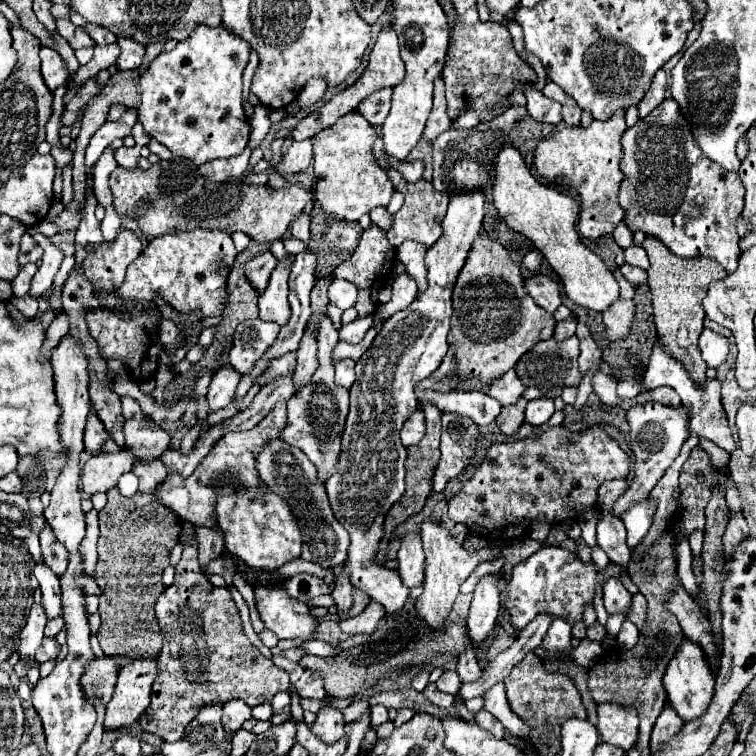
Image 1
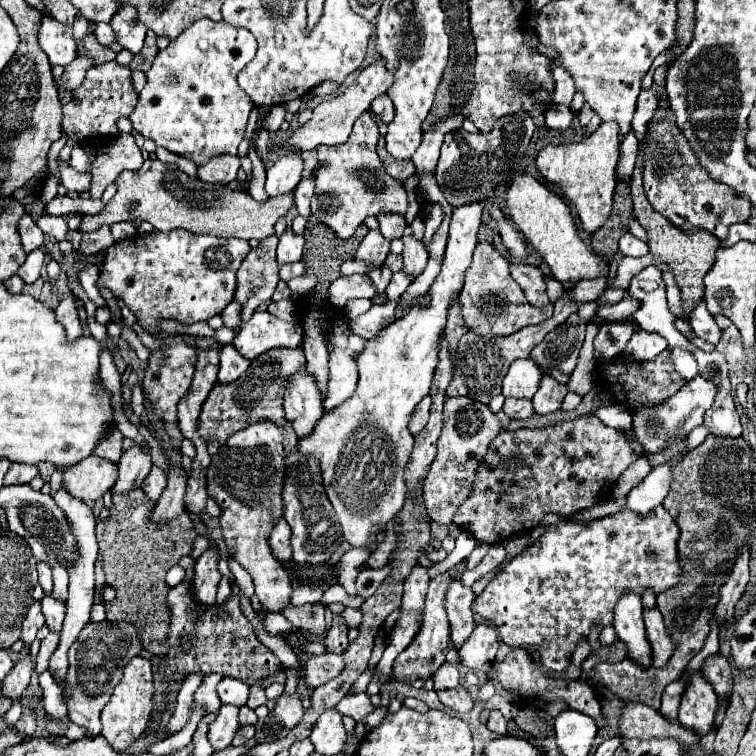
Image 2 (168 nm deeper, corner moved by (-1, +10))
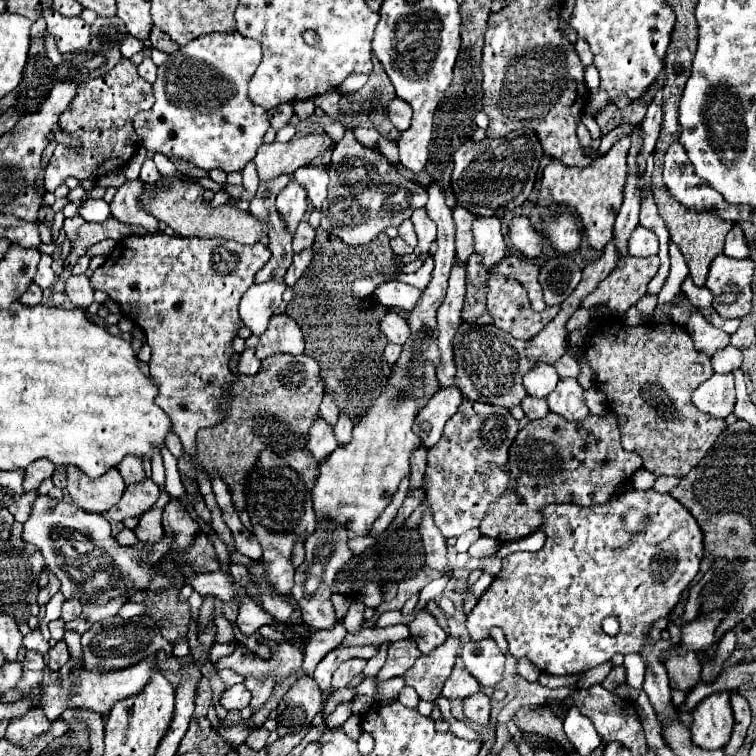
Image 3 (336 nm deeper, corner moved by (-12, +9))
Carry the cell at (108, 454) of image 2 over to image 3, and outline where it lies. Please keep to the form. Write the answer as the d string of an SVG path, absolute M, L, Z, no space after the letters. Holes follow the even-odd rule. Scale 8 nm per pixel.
M128 455L120 465L118 465L118 471L124 479L126 485L136 485L140 481L146 479L146 473L144 473L144 467L142 467L142 461L138 457L132 457Z

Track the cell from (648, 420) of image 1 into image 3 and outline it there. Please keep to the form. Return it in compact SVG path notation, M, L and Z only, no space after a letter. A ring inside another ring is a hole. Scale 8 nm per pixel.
M714 375L694 391L692 401L700 411L724 419L732 413L732 407L736 403L736 397L732 393L732 375Z

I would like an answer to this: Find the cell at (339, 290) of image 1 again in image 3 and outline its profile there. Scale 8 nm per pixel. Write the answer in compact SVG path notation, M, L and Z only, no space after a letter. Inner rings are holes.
M386 281L378 285L374 291L374 297L382 305L402 309L402 311L412 311L412 307L416 307L416 303L420 301L420 295L422 295L420 289L402 281Z

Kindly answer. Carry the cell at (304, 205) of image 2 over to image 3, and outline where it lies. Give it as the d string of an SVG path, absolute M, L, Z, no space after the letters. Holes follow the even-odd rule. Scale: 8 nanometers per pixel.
M312 165L300 167L294 173L294 179L306 189L308 201L312 203L312 207L320 207L322 201L328 195L328 191L326 191L328 189L328 171L326 171L326 167L312 167Z

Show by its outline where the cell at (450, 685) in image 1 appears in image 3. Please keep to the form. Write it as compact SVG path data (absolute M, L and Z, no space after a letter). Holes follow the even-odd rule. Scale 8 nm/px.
M456 657L452 675L450 675L450 679L446 681L446 685L442 689L442 695L448 697L448 699L466 699L466 697L470 697L478 691L480 691L480 683L468 673L462 659Z

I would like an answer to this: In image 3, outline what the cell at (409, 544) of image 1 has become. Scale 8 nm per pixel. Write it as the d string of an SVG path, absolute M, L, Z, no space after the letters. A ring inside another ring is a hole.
M422 609L408 627L410 627L410 631L412 631L412 639L416 641L418 649L420 649L424 655L432 653L432 651L434 651L440 643L444 643L444 639L448 637L448 635L444 633L444 629L436 623L436 619L434 619L426 609Z

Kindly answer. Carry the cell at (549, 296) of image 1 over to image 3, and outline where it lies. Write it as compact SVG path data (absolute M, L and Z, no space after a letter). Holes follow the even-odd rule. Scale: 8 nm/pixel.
M508 255L500 263L496 263L488 269L490 275L504 275L504 277L516 279L526 289L532 309L534 311L544 311L546 303L542 299L542 287L538 283L538 271L540 271L538 265L528 263L528 261L524 261L516 255Z

